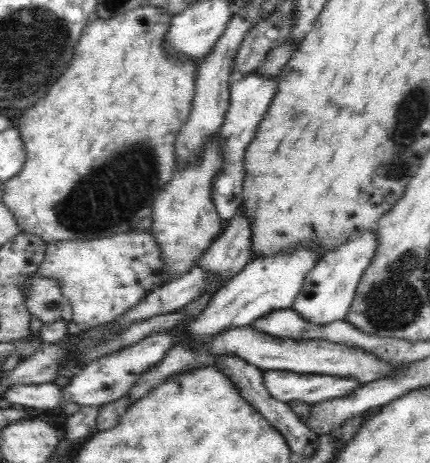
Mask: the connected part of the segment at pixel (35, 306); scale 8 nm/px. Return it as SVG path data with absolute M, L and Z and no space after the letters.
M38 272L25 286L28 292L28 306L31 316L36 316L42 324L61 320L69 324L72 318L72 305L62 296L62 287L54 278L45 278Z

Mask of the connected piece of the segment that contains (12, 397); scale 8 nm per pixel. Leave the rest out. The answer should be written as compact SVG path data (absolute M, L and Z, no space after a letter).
M53 382L31 385L12 385L3 392L3 404L20 404L26 409L39 408L41 410L56 408L62 400L60 386Z

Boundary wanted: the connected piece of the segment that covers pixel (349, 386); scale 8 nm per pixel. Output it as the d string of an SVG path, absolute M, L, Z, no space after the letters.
M283 370L261 372L270 396L284 403L302 401L316 405L350 394L362 386L358 378L342 378L330 374L298 374Z

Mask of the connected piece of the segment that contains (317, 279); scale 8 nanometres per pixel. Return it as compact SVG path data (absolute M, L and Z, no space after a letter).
M364 230L364 232L359 232L358 237L349 239L345 244L339 245L338 249L328 252L326 256L321 256L318 264L310 270L305 282L302 283L291 309L295 310L306 322L318 326L344 319L352 304L357 284L370 266L370 262L373 261L372 258L377 249L378 231Z

